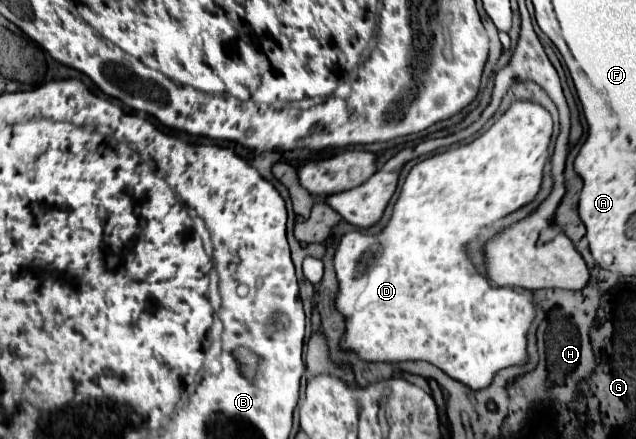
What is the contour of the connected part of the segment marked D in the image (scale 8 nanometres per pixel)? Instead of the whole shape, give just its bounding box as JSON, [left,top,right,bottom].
[334,101,554,391]

